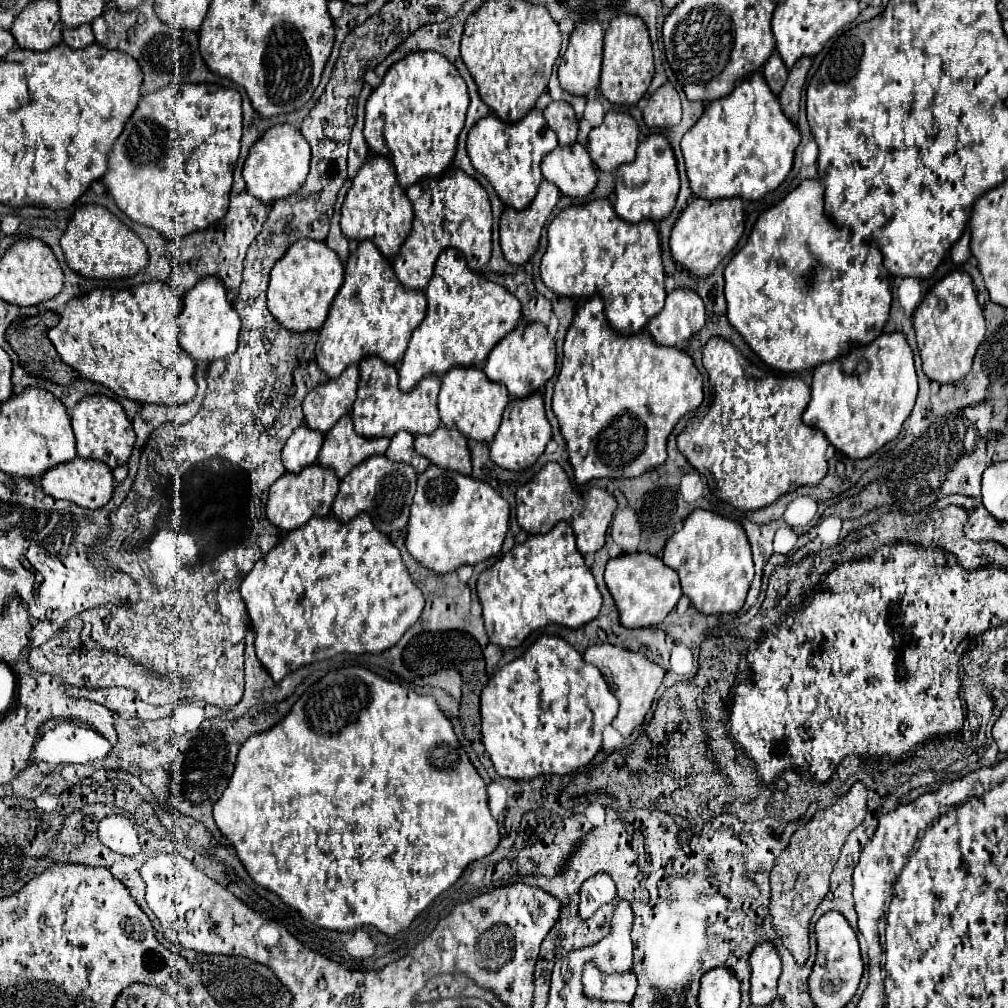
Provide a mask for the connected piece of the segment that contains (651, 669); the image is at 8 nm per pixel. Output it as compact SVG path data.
M595 644L595 646L589 646L583 656L585 656L585 662L597 666L601 670L601 674L607 678L607 682L611 686L611 692L619 700L619 714L613 720L613 728L619 730L619 734L623 738L629 738L631 732L637 726L643 724L647 712L651 710L655 692L659 690L661 680L663 680L663 674L665 674L663 668L657 666L655 662L647 660L643 654L637 654L637 652L619 648L619 646L611 646L611 644Z

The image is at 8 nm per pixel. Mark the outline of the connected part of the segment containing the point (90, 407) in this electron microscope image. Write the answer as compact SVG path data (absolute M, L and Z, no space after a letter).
M85 396L73 408L71 422L73 422L75 438L77 438L77 454L81 458L105 462L109 468L127 464L133 444L135 444L135 432L119 402L115 402L107 396Z

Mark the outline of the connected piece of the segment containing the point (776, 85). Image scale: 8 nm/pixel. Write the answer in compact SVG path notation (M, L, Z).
M773 52L771 58L767 60L767 64L763 66L763 78L769 84L771 92L775 96L779 96L779 92L781 92L781 88L785 84L785 78L787 78L787 68L781 62L781 56L777 52Z

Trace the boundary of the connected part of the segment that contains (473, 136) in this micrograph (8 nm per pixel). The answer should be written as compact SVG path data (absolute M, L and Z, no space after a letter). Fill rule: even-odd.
M533 108L523 120L513 124L505 124L493 114L489 114L481 118L481 122L477 122L477 126L473 126L467 136L467 152L473 162L473 168L491 182L503 204L515 210L525 210L535 198L537 188L543 182L543 174L539 168L541 160L555 148L557 136L547 126L543 112L537 108Z

